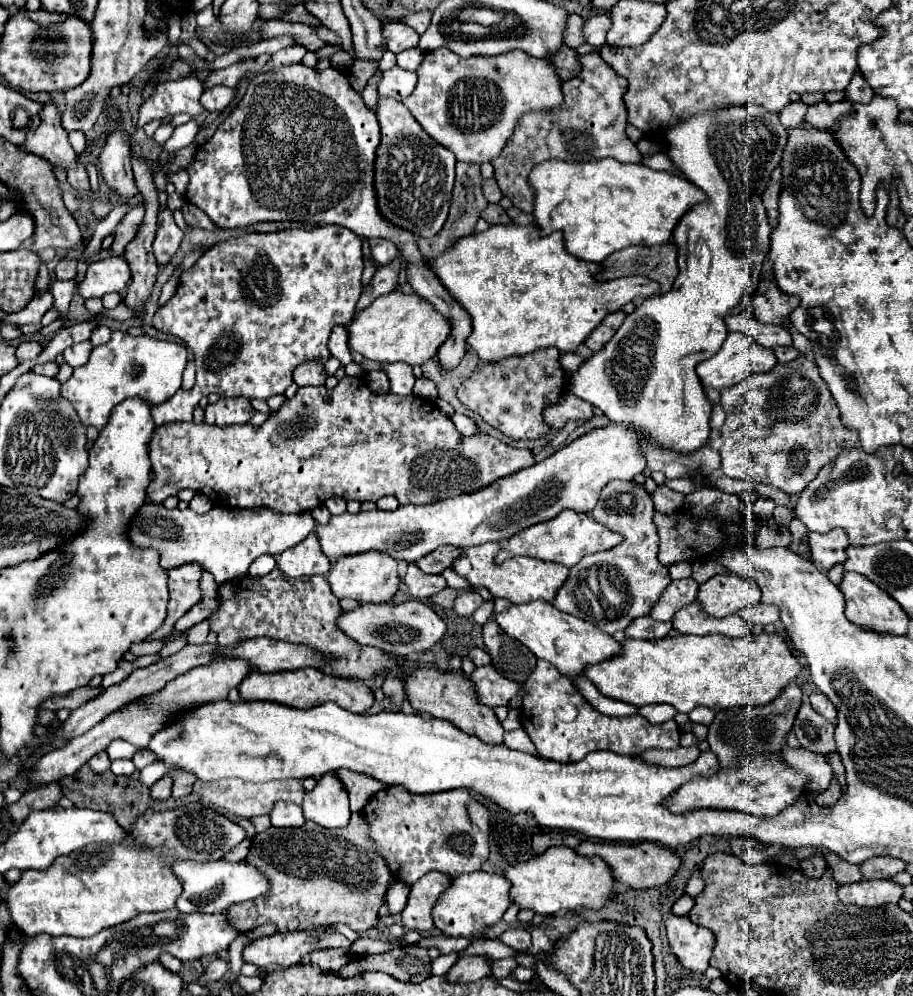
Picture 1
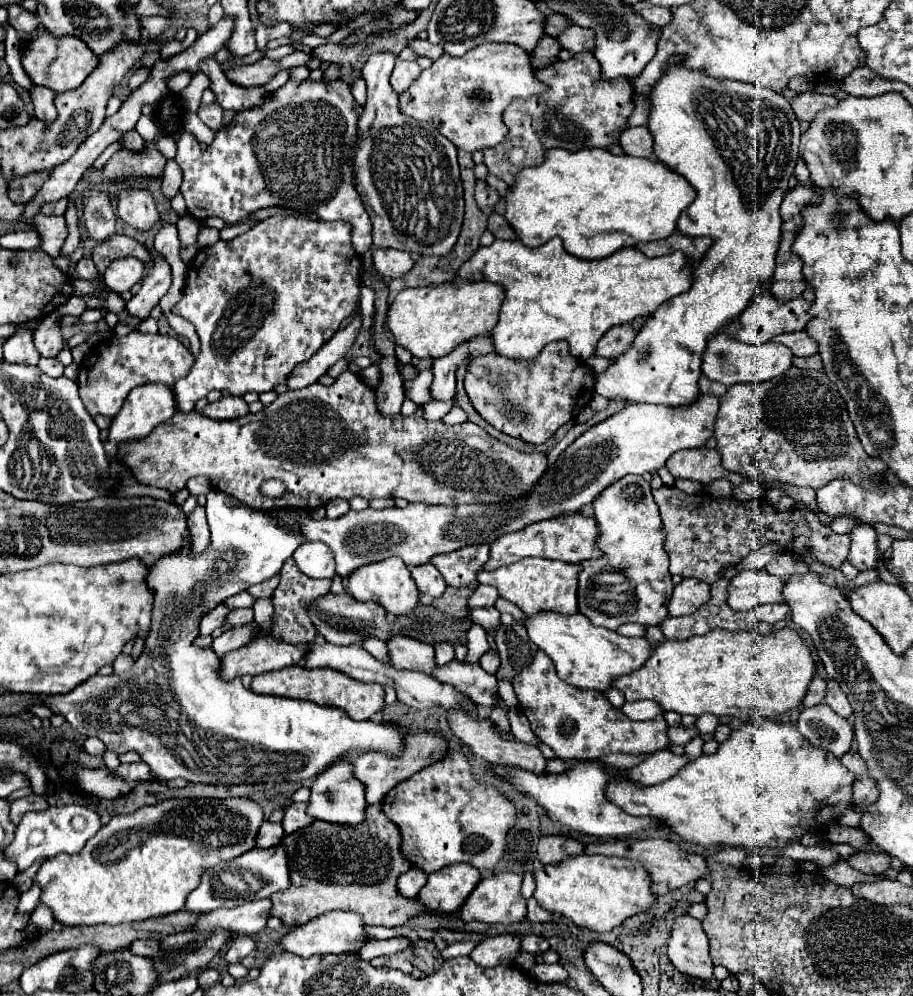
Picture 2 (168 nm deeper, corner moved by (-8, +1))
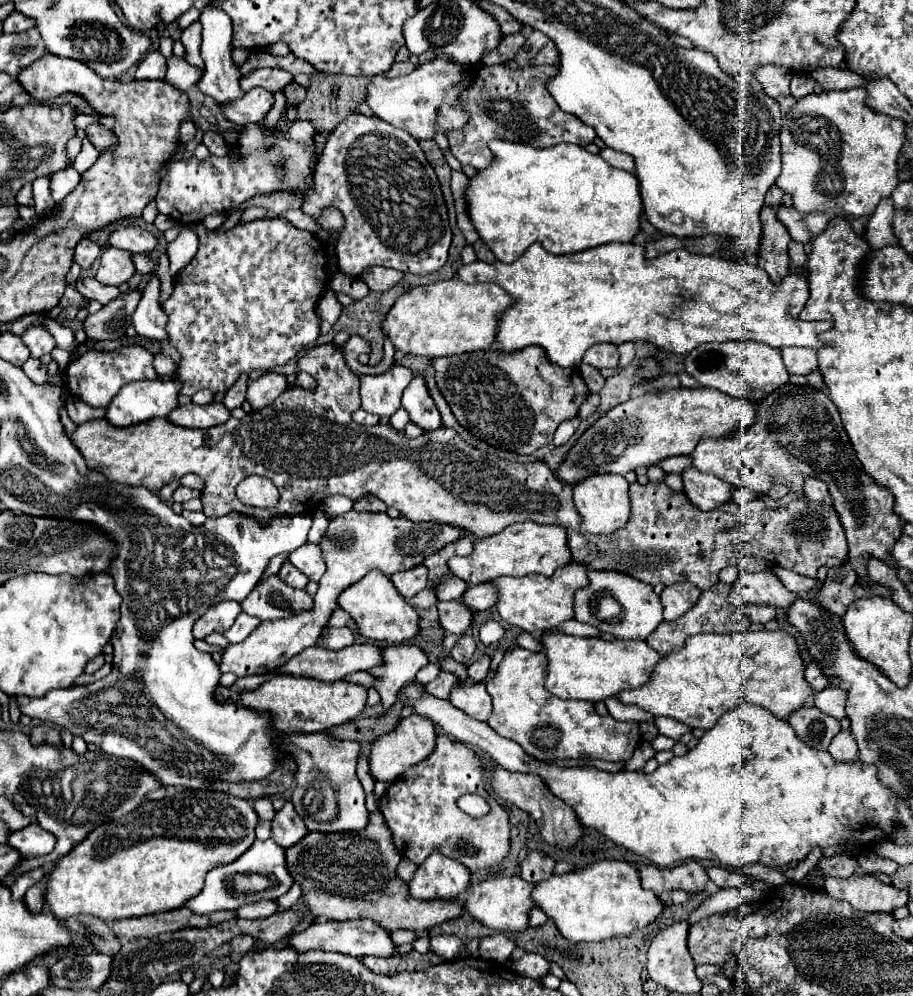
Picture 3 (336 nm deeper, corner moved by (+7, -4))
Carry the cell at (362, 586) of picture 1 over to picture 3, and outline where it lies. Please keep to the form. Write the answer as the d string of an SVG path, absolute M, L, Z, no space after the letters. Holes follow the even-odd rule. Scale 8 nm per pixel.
M369 572L353 584L353 588L347 588L339 596L339 606L355 620L361 636L369 640L401 644L419 634L419 614L403 596L399 596L397 588L393 588L393 582L383 572Z

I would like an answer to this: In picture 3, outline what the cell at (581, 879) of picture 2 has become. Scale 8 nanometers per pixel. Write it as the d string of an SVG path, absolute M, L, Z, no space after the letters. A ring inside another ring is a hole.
M601 860L577 872L551 876L537 884L533 898L571 942L601 942L607 938L629 936L657 920L665 910L665 904L655 892L641 888L639 870L623 860Z

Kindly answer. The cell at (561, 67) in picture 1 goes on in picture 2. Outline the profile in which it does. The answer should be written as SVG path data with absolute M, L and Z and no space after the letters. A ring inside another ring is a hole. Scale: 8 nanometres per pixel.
M546 35L546 39L540 41L540 47L536 47L536 51L532 53L532 65L534 65L536 69L550 67L550 65L554 65L554 63L560 61L560 59L558 59L560 51L562 51L562 47L560 47L558 39Z

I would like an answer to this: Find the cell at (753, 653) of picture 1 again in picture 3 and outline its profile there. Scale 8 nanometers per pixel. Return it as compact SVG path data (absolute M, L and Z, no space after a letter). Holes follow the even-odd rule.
M761 630L761 632L739 632L739 634L697 634L697 636L691 636L685 642L683 650L665 656L657 664L651 680L645 686L625 690L617 698L623 704L639 706L639 708L651 712L653 716L669 716L677 722L687 724L689 728L707 730L715 724L715 720L721 718L723 712L727 712L729 708L735 708L741 702L751 702L751 704L763 706L773 716L785 718L791 712L799 710L811 694L813 694L813 690L805 682L805 666L799 656L795 638L785 630L773 630L773 632Z

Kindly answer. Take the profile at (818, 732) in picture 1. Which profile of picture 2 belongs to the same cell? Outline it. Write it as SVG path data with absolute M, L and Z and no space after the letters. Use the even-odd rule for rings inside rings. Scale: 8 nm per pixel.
M820 703L804 709L798 717L798 731L822 751L832 755L844 755L852 745L852 727L840 715L836 715L828 705Z

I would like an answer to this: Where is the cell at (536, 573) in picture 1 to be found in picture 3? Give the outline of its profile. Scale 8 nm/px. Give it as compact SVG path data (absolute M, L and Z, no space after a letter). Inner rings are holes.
M565 564L559 570L555 570L555 574L549 576L549 578L543 578L543 576L523 576L523 578L505 576L505 578L495 580L491 584L497 586L499 592L503 594L501 600L497 602L499 616L515 628L521 628L529 634L539 634L541 630L555 628L557 624L575 618L573 594L579 588L587 588L589 578L587 578L585 566Z

